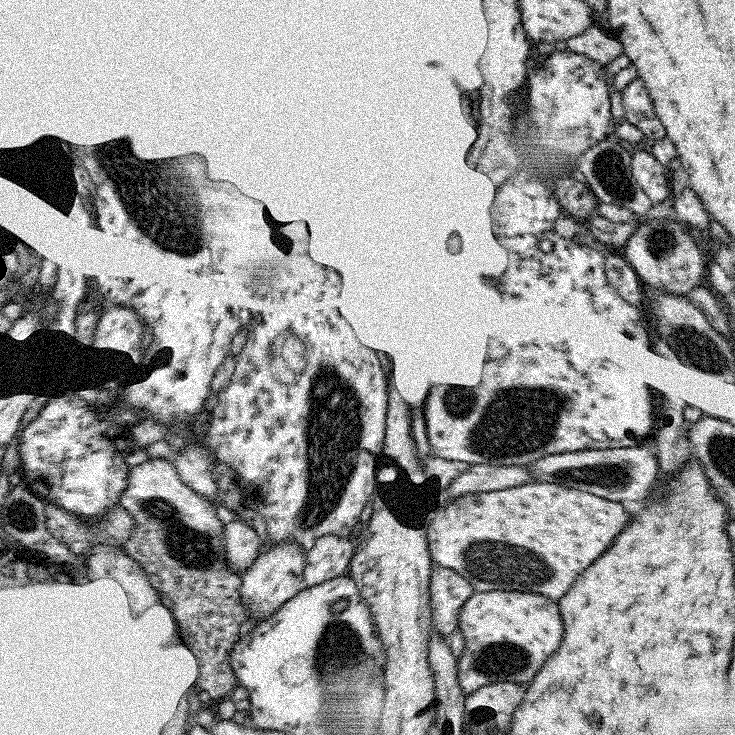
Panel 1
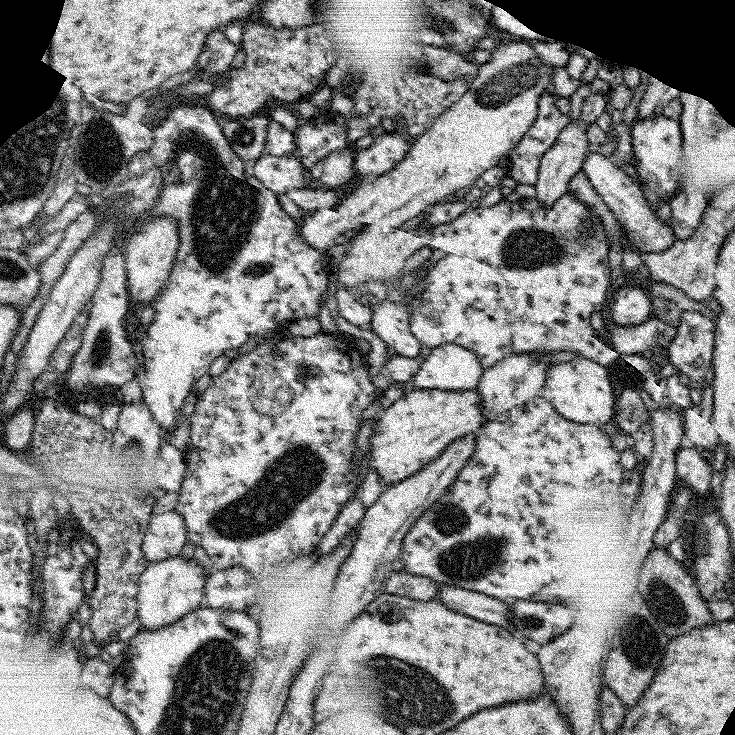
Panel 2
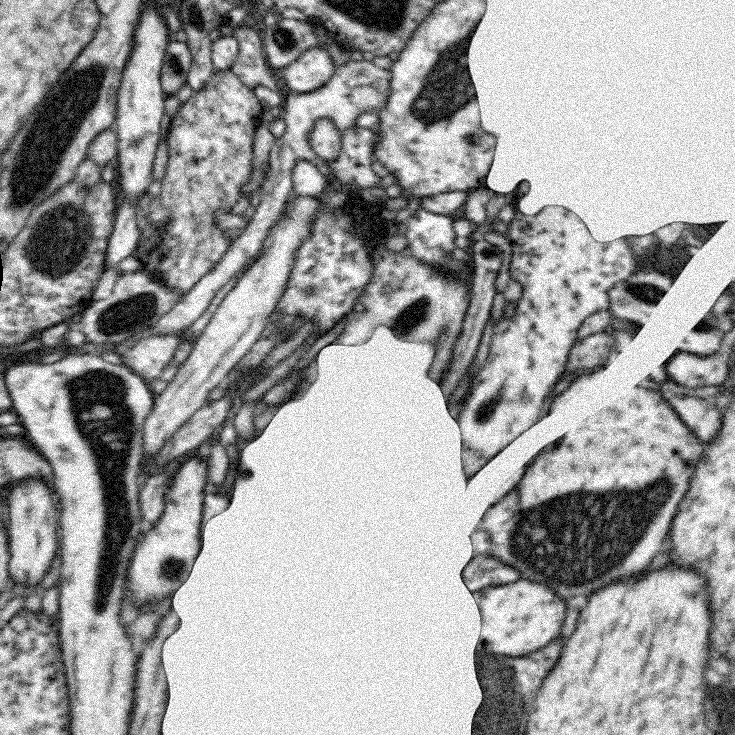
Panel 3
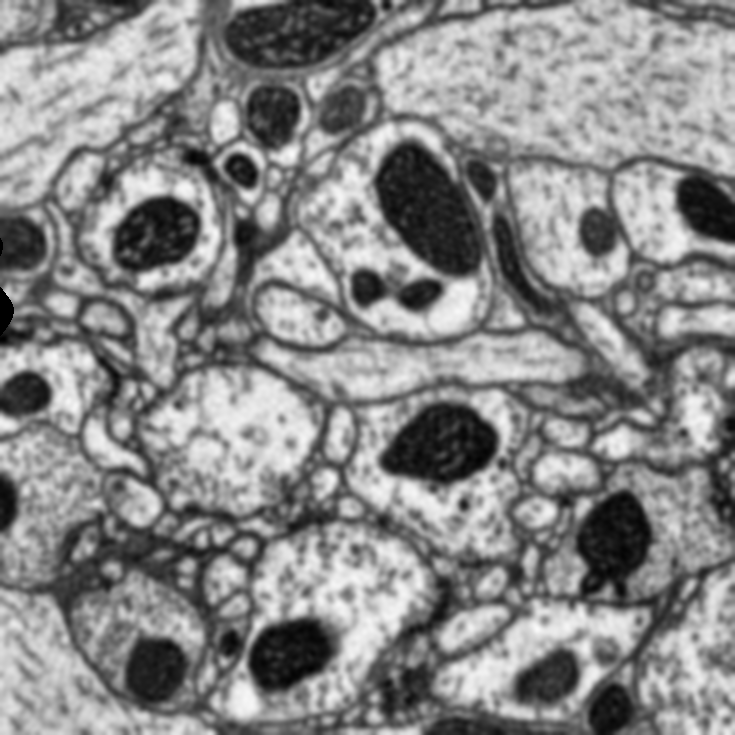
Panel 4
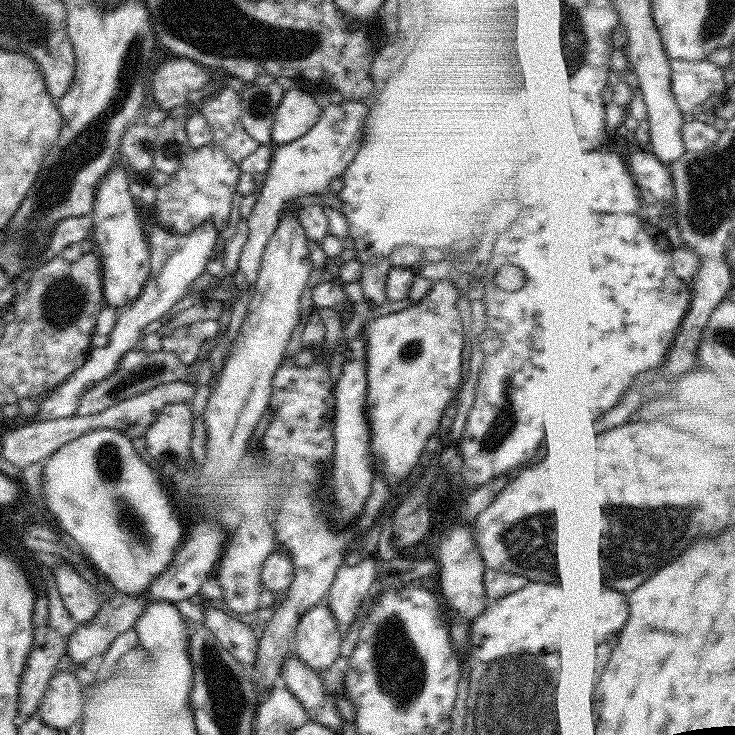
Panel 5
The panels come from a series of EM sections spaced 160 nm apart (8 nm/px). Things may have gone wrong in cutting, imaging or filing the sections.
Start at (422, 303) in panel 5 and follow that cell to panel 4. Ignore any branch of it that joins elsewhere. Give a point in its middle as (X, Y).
(289, 315)

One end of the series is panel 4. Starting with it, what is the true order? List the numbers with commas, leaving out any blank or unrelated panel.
4, 1, 2, 5, 3

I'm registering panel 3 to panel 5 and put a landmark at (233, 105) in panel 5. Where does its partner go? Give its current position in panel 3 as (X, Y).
(260, 42)

